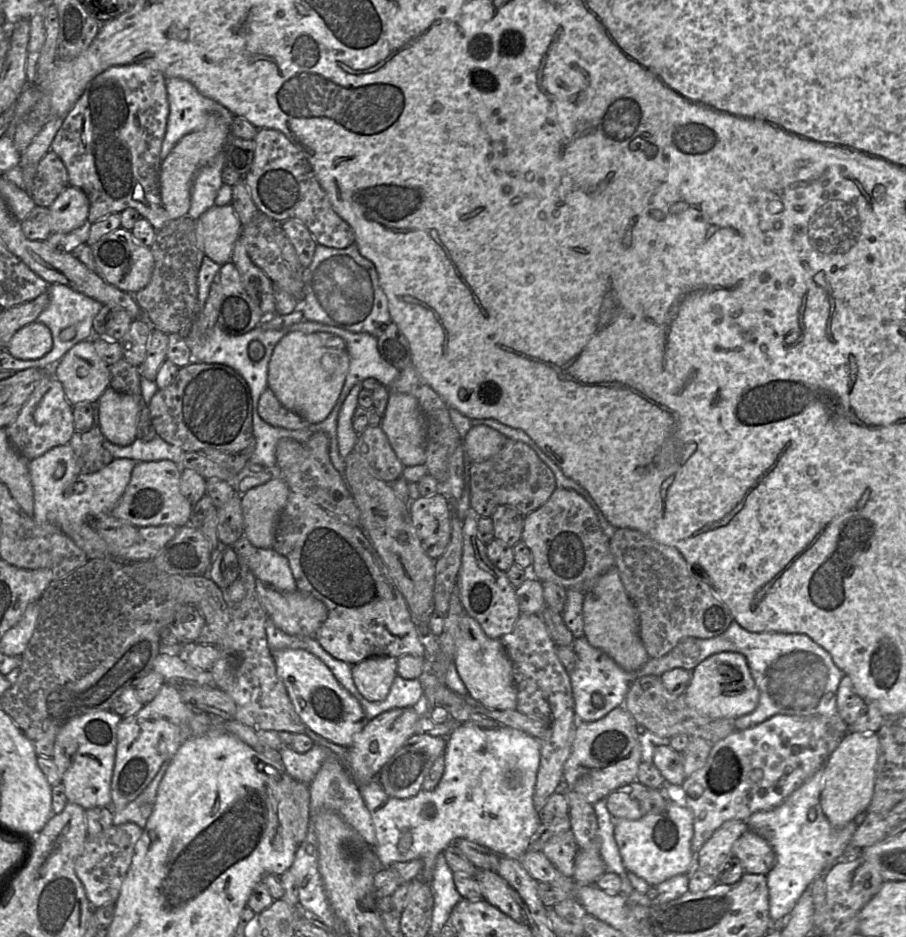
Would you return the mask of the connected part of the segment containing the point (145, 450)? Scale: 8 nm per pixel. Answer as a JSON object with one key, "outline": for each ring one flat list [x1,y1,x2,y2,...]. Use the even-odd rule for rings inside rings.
{"outline":[[158,435,151,441,143,441,137,437,128,446,119,446,105,439,103,445,114,459,129,458,137,462,171,460,178,463,185,454,180,447,166,442]]}

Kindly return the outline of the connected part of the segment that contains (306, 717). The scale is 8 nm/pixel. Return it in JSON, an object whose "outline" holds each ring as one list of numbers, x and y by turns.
{"outline":[[298,649,274,650,276,672,286,687,295,711,303,723,330,742,350,747,355,734,368,720,358,700,335,678,331,670,314,654]]}

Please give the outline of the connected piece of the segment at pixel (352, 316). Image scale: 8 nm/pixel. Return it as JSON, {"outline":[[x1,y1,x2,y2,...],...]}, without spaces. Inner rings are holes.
{"outline":[[355,243,343,249,318,244,311,264,303,270,303,282,305,298,299,309,286,315,265,316,258,326,280,330,306,319,378,338,391,322,378,272,373,263,361,255]]}

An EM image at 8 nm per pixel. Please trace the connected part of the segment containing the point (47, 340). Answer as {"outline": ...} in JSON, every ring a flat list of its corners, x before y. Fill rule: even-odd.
{"outline":[[40,322,30,323,19,329,11,338,6,350,17,359,36,360,53,348,51,330]]}

